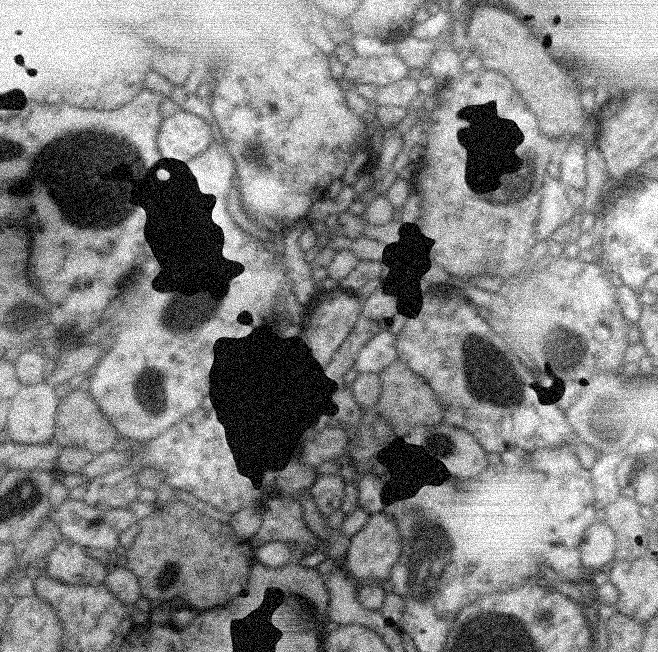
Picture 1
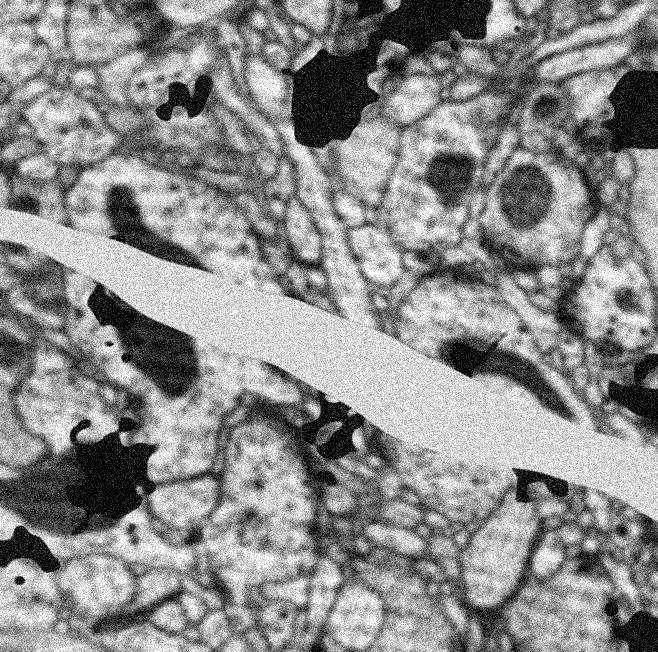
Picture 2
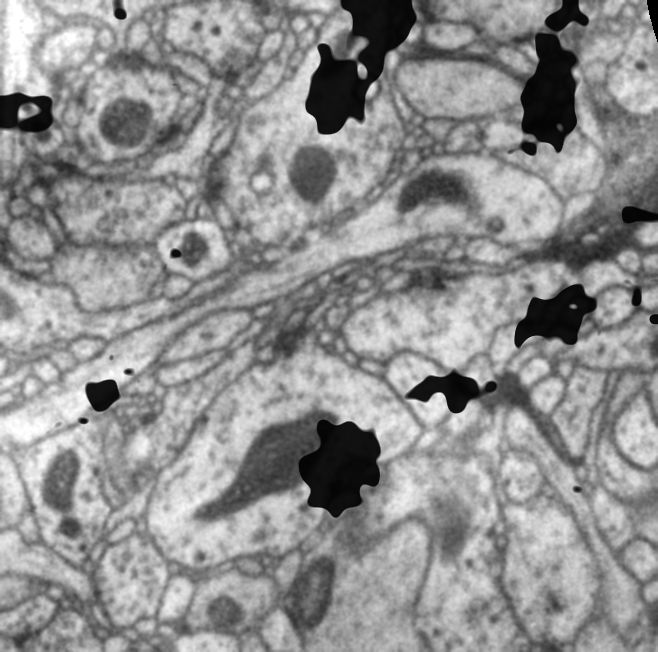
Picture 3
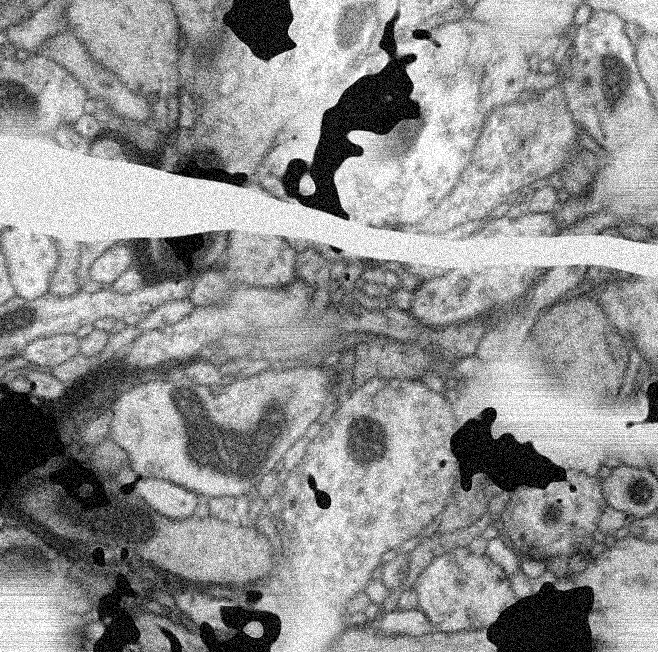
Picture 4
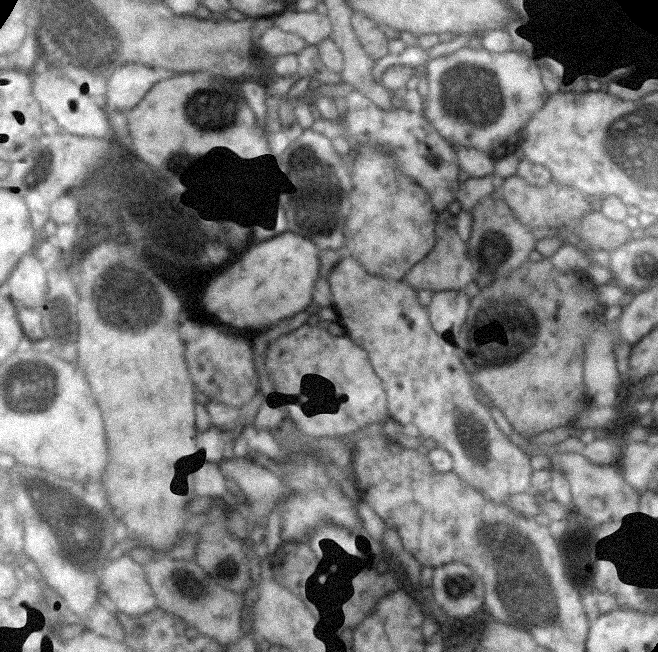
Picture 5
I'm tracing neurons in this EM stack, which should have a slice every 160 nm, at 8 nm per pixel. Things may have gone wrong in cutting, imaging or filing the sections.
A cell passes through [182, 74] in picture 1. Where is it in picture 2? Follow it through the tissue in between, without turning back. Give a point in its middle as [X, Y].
[156, 587]

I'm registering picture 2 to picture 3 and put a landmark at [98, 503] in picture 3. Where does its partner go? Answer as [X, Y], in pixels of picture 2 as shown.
[149, 102]

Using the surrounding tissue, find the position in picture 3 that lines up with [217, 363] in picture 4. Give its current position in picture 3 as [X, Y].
[459, 273]

